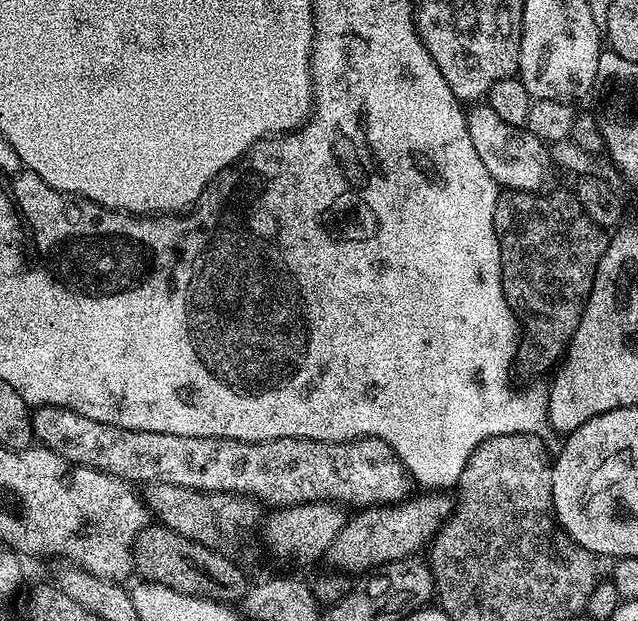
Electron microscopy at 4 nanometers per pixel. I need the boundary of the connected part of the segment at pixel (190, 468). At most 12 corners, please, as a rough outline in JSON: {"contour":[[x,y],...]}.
{"contour":[[61,406],[32,437],[133,484],[269,507],[401,502],[377,438],[243,442],[131,430]]}

